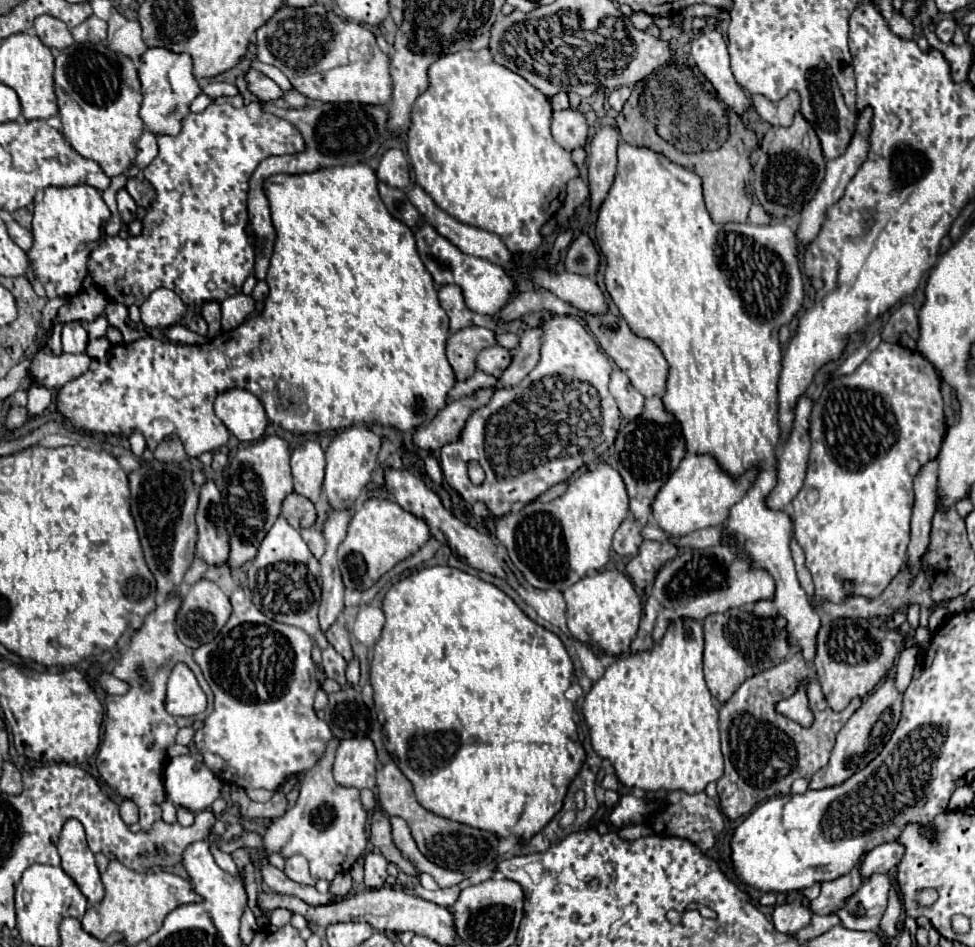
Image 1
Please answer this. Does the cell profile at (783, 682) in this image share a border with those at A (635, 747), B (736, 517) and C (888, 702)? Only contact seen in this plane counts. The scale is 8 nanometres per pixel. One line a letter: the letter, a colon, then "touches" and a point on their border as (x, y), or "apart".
A: touches (720, 744)
B: touches (803, 655)
C: touches (835, 739)

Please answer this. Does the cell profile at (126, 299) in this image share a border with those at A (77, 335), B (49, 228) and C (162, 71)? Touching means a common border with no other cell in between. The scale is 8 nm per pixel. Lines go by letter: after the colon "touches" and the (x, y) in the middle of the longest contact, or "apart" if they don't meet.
A: apart
B: touches (89, 255)
C: touches (181, 128)

